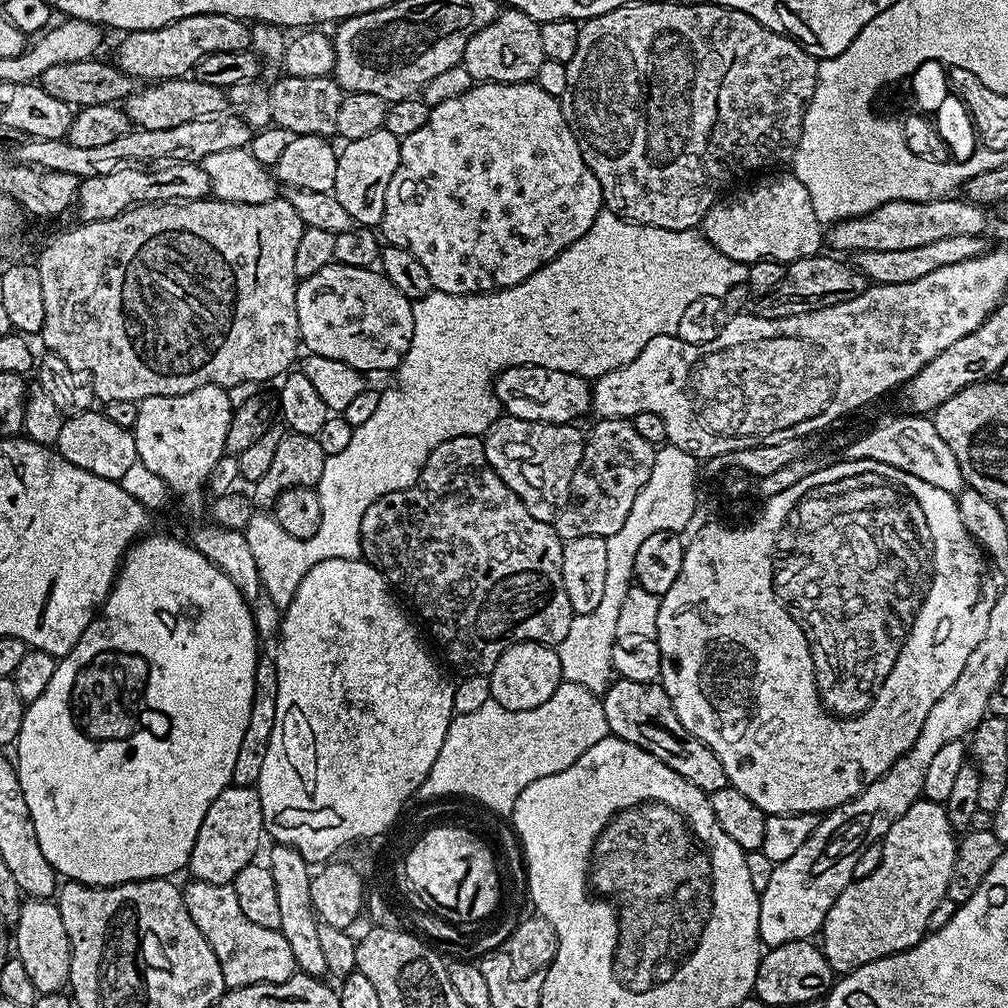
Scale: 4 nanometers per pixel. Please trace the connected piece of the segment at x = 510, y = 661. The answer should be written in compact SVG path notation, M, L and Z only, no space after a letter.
M522 642L511 644L498 658L494 670L488 673L486 683L490 691L491 699L501 704L506 710L534 710L558 690L558 686L564 680L562 674L562 662L558 662L558 654L551 644L539 644L538 642Z

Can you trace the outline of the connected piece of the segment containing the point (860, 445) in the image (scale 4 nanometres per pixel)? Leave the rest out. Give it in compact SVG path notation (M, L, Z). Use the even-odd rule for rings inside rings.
M903 415L862 433L857 440L845 446L843 459L886 462L886 466L894 466L894 470L906 470L906 474L914 474L914 478L922 478L922 482L938 486L938 490L958 494L966 485L962 466L958 466L958 458L954 458L954 450L942 442L938 430L927 415Z

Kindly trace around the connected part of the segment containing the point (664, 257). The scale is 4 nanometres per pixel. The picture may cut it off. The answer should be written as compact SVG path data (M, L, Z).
M602 210L598 214L598 218L594 218L594 226L590 226L590 230L586 230L586 234L582 234L582 238L578 238L578 242L574 242L569 248L562 250L562 254L554 257L549 264L542 265L534 274L530 274L530 278L518 282L518 286L500 288L496 292L479 292L473 296L446 294L435 290L428 292L422 299L415 301L412 305L414 316L413 338L410 340L409 349L406 350L399 367L395 369L396 388L383 389L380 392L378 406L374 409L373 416L368 421L362 422L362 426L353 428L350 442L341 452L327 457L324 461L322 478L315 487L322 502L322 522L318 526L314 538L294 538L290 534L286 534L286 530L282 530L282 526L278 526L275 519L267 511L256 510L249 516L242 531L246 538L246 546L250 546L250 550L254 553L254 563L258 566L263 595L265 597L269 596L277 604L277 609L283 610L294 598L302 578L306 578L308 571L318 562L326 562L330 558L361 559L360 527L362 526L362 514L366 514L366 510L370 510L370 506L374 506L374 502L378 502L378 498L410 487L418 478L420 471L424 469L426 458L430 458L432 451L438 446L442 446L442 442L450 442L450 438L458 438L459 436L483 437L484 433L488 431L488 427L501 416L502 409L494 387L494 377L498 373L505 372L507 368L529 364L530 366L542 366L550 370L562 370L566 374L578 374L585 378L605 376L610 374L610 370L618 370L622 366L634 362L634 358L638 358L638 354L642 354L642 349L645 348L646 342L650 342L650 338L675 336L678 330L678 322L682 318L686 306L690 306L690 302L707 296L721 297L726 294L726 290L733 289L738 283L747 282L748 265L742 262L734 262L734 258L726 258L726 254L722 254L722 250L715 248L704 237L703 231L678 230L675 232L674 230L662 230L658 226L635 224L616 216L610 211Z

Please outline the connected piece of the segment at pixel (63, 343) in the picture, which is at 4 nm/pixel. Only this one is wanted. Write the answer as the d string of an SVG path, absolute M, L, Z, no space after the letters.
M215 198L137 204L114 218L90 220L77 225L77 228L58 233L41 250L40 260L35 261L38 274L42 274L42 299L46 306L46 318L38 336L44 339L48 347L45 349L51 355L62 358L70 370L84 372L92 379L97 401L104 404L127 400L139 402L151 396L186 394L207 384L217 384L225 390L238 382L254 382L260 386L263 380L275 381L283 377L297 363L296 351L301 351L302 343L298 310L295 308L298 277L294 270L294 254L306 226L287 198L261 204L239 204Z

